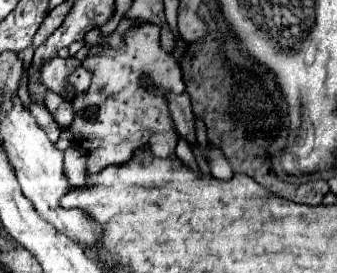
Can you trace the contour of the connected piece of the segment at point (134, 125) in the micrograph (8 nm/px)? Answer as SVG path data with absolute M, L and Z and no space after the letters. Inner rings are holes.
M144 25L124 33L126 45L120 51L104 45L100 57L88 57L82 65L94 71L90 89L78 93L72 103L76 119L72 129L76 141L88 151L88 173L98 173L108 165L122 165L132 157L132 151L150 143L156 157L166 158L175 152L179 135L170 116L164 93L186 91L180 67L174 57L160 47L160 27ZM140 75L148 75L158 93L150 95L140 85Z

